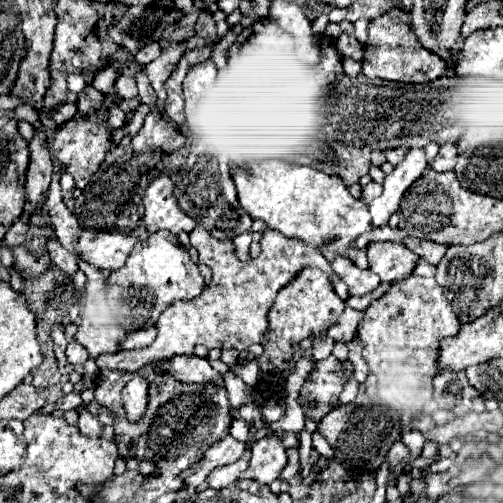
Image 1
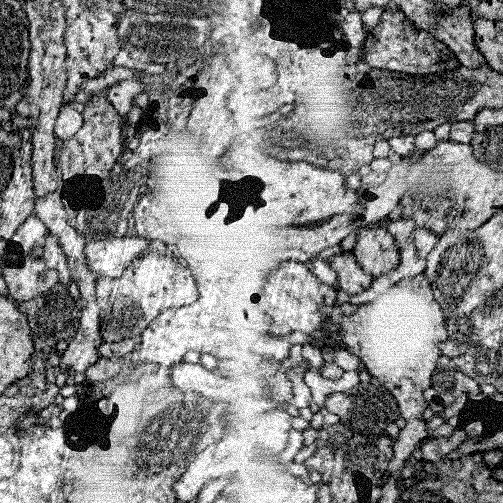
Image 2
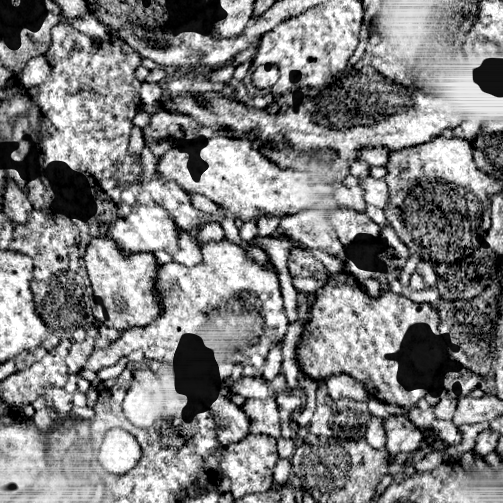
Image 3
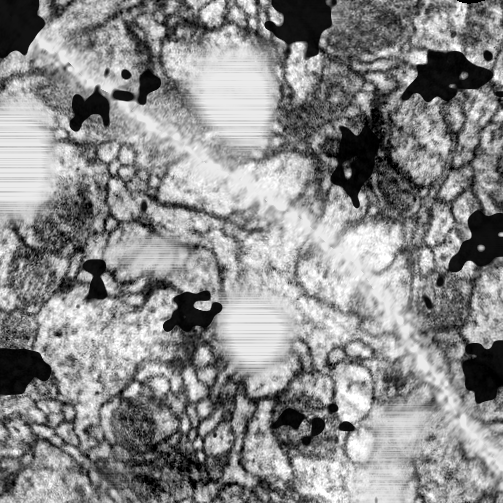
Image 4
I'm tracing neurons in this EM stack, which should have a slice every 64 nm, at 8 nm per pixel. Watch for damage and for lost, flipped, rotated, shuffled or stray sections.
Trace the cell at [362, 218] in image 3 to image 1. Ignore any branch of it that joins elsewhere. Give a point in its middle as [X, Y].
[392, 261]

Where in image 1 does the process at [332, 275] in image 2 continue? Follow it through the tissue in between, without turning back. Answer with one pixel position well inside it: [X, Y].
[317, 208]

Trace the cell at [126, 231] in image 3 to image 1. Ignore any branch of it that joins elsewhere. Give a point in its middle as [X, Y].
[106, 251]

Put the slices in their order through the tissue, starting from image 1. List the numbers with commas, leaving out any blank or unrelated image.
1, 2, 4, 3

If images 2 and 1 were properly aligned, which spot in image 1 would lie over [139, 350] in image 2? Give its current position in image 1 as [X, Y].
[148, 342]

